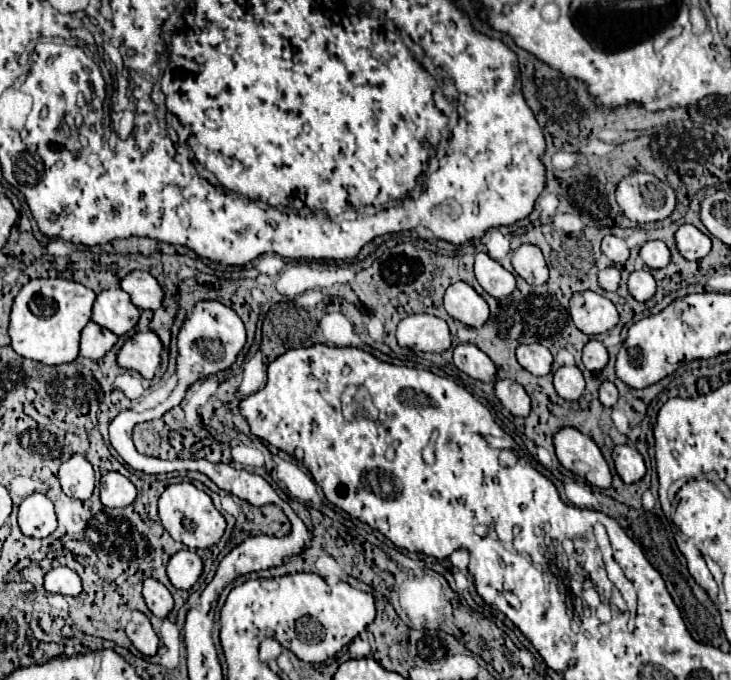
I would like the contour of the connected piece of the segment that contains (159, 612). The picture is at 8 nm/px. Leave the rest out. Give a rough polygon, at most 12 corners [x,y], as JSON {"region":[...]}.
{"region":[[144,580],[144,600],[150,612],[166,618],[174,608],[168,588]]}

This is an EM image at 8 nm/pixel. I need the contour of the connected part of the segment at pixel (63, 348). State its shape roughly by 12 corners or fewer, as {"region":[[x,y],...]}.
{"region":[[36,278],[10,310],[22,358],[66,364],[80,354],[96,294]]}

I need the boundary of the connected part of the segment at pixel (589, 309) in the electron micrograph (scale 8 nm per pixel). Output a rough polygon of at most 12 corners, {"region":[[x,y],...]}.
{"region":[[590,290],[570,298],[574,326],[588,336],[618,324],[616,306]]}

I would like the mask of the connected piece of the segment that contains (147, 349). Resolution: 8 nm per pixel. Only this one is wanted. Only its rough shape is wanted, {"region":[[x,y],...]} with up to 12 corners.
{"region":[[136,332],[116,354],[120,368],[154,378],[162,342]]}

